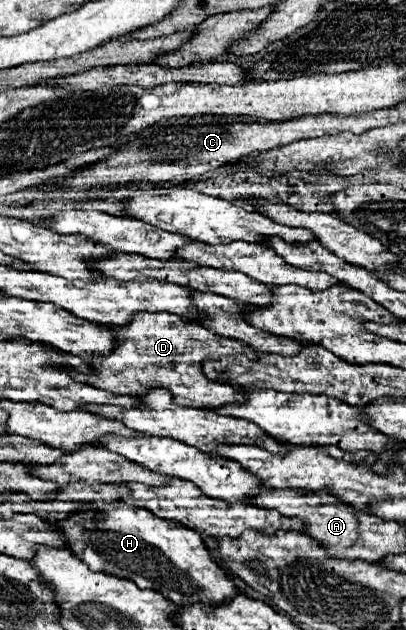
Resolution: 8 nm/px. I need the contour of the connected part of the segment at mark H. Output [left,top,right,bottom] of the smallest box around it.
[51,503,237,605]

